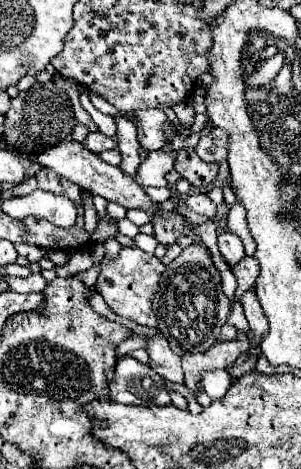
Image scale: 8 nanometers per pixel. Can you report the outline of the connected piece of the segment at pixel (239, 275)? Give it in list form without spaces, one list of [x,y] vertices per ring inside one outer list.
[[[243,256],[243,260],[239,260],[239,264],[235,264],[235,268],[231,268],[231,272],[235,274],[235,278],[239,282],[235,296],[241,296],[243,292],[247,292],[255,286],[255,278],[259,276],[259,264],[253,256]]]

